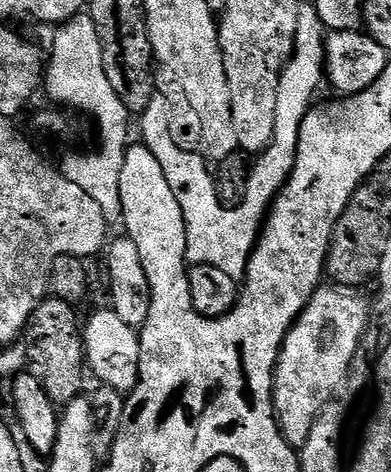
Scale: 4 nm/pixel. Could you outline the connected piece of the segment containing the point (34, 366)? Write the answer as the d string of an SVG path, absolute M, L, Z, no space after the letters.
M51 296L34 308L22 331L22 343L27 356L27 373L38 380L49 403L65 404L81 393L80 385L86 377L82 322L76 319L77 307Z

